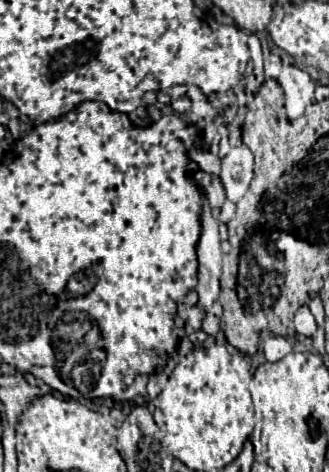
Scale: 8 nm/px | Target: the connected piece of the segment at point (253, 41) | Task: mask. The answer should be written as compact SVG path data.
M248 34L248 40L246 40L246 46L250 50L250 56L252 56L252 62L260 62L262 58L262 42L256 34Z

